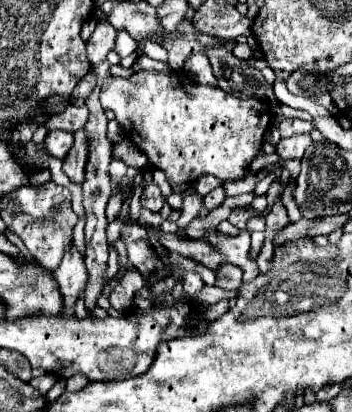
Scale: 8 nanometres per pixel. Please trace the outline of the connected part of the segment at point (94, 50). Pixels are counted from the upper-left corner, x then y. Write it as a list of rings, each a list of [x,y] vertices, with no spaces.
[[[99,23],[87,41],[87,59],[91,65],[101,63],[115,47],[115,29],[111,23]]]

